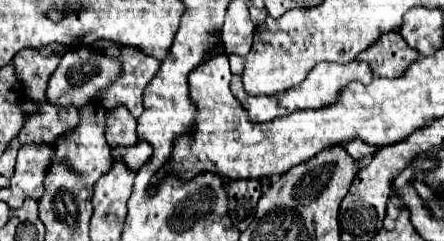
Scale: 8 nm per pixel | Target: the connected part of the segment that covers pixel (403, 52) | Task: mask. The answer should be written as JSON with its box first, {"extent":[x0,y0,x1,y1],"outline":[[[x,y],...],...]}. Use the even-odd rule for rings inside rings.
{"extent":[356,32,420,78],"outline":[[[388,32],[380,42],[364,50],[356,60],[366,62],[374,78],[400,78],[420,54],[412,50],[398,32]]]}

